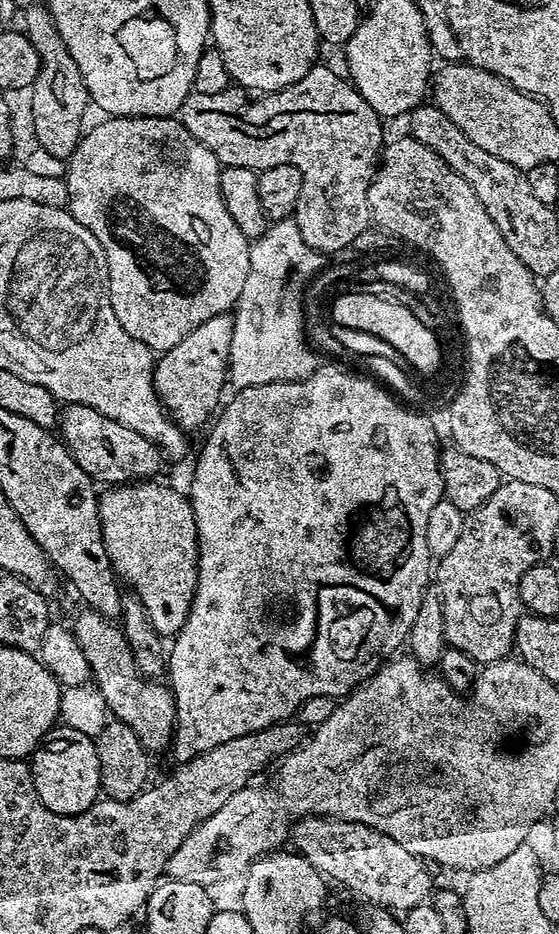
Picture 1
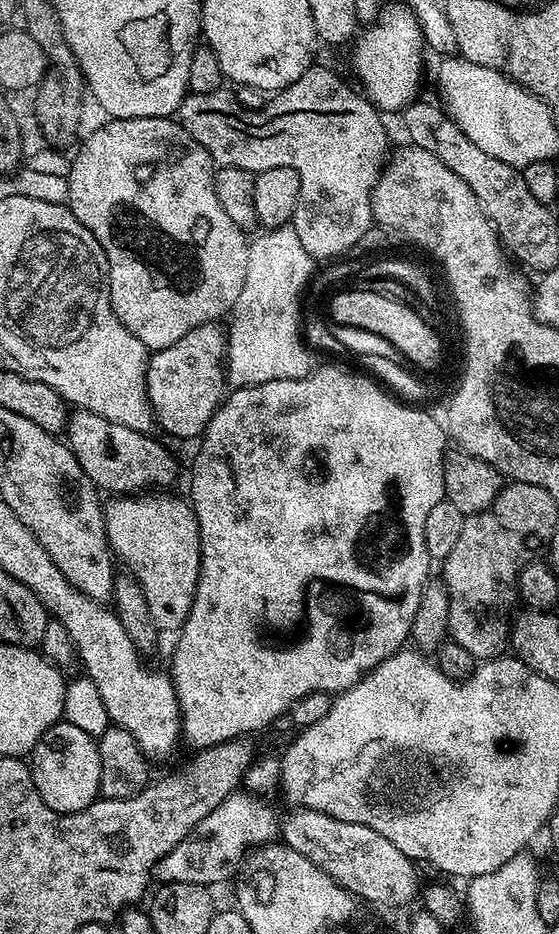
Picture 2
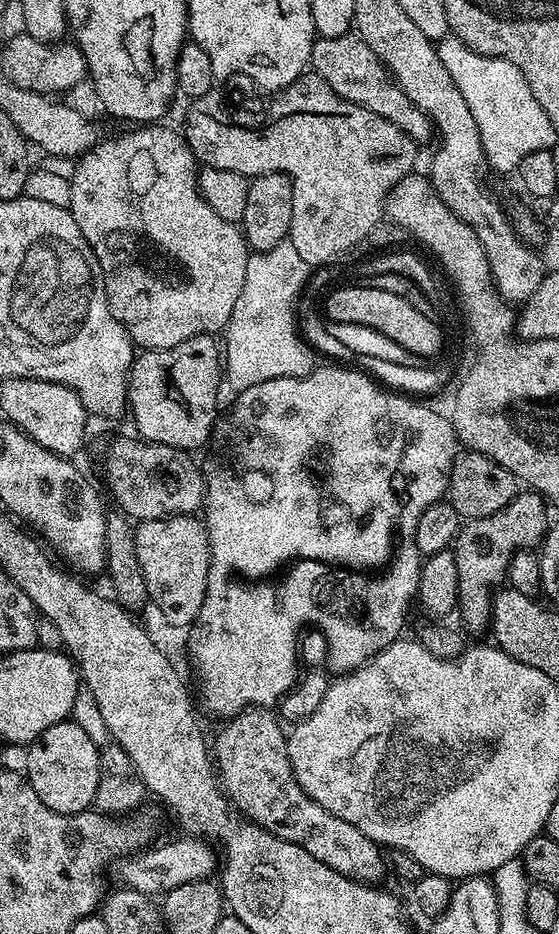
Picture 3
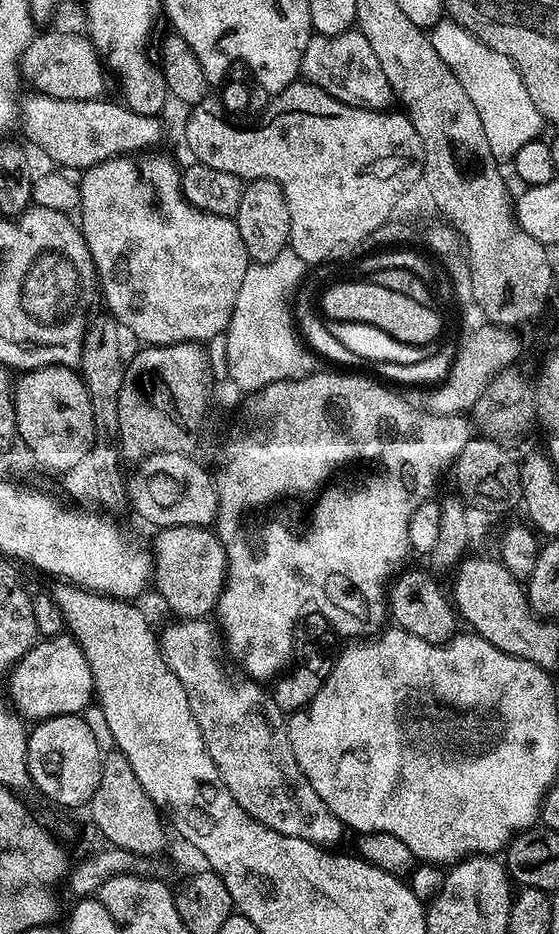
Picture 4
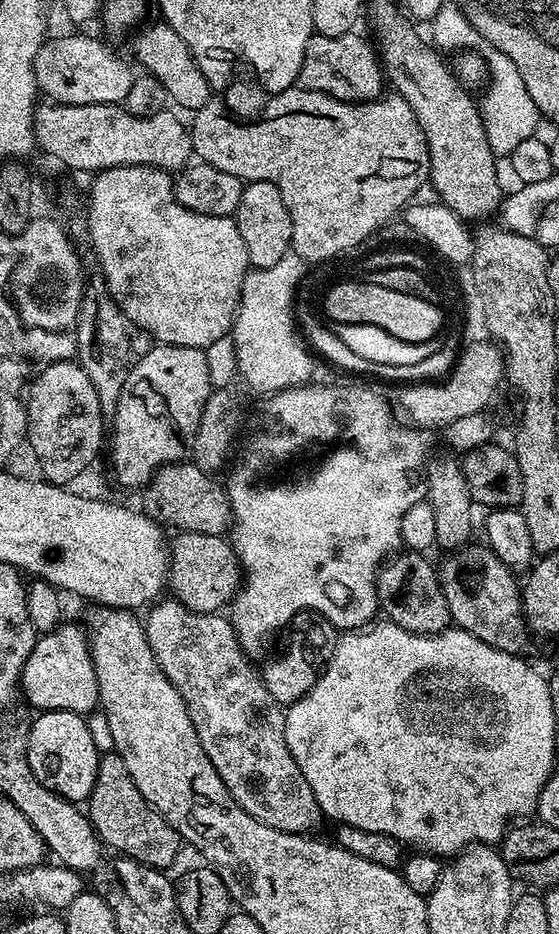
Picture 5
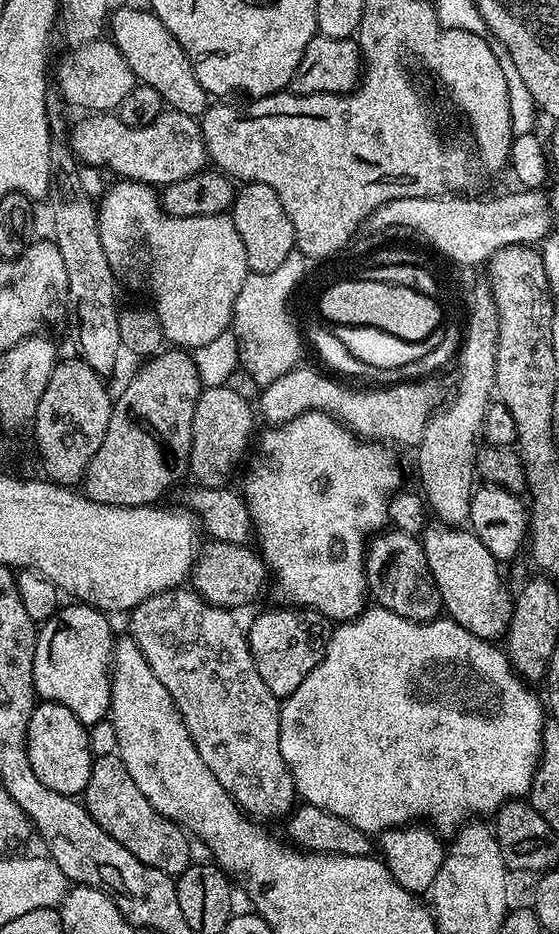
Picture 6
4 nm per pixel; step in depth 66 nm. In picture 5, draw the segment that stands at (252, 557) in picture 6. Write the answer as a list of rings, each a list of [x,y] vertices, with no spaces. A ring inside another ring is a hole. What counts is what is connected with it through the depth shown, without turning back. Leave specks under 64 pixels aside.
[[[184,530],[173,540],[171,537],[166,588],[182,607],[190,612],[219,613],[235,596],[237,587],[236,552],[224,536]]]

